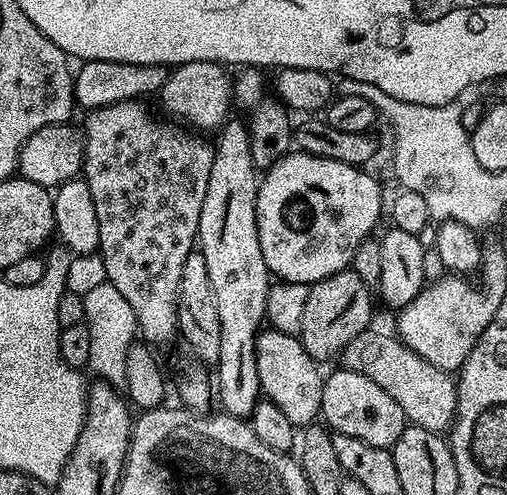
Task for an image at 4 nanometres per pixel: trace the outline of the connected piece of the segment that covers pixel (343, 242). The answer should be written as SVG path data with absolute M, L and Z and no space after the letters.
M293 150L284 156L274 166L270 166L263 173L256 189L256 221L258 222L258 242L262 242L262 258L266 258L266 266L273 277L290 284L314 285L322 278L330 274L340 272L342 269L349 267L362 241L369 239L376 228L376 223L380 220L380 212L385 211L386 196L380 193L380 184L374 177L368 173L368 170L361 170L357 165L347 164L346 162L334 162L330 158L318 158L314 154L306 154L299 150Z

